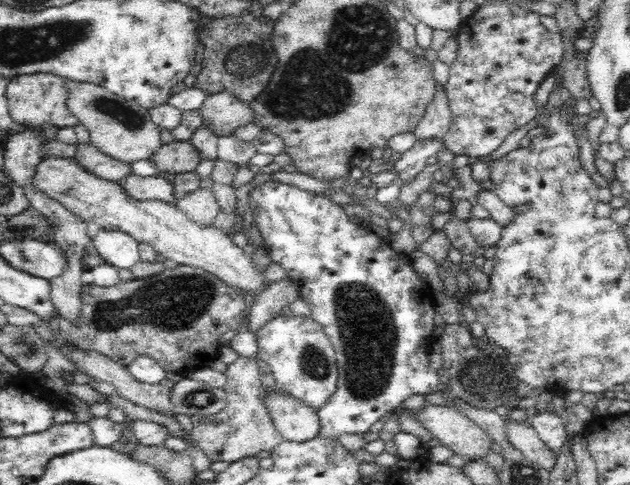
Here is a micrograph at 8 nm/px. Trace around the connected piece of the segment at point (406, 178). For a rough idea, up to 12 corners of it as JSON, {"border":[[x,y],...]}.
{"border":[[443,138],[418,140],[394,163],[395,180],[408,184],[442,146]]}

